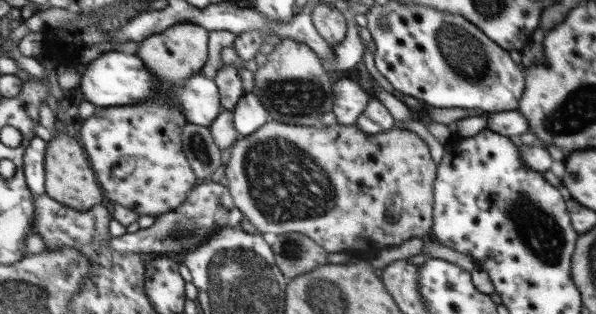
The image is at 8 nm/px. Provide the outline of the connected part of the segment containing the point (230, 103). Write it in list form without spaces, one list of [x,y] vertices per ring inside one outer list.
[[[223,64],[213,79],[219,89],[223,111],[232,112],[240,98],[246,94],[238,74],[240,68],[237,64]]]

